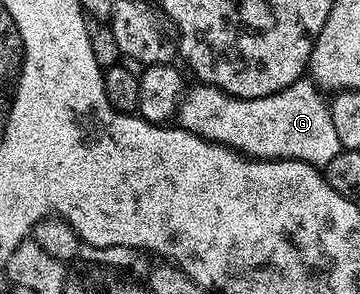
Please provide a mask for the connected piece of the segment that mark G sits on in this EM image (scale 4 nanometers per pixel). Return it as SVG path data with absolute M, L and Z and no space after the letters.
M312 79L296 80L291 86L263 98L229 96L208 84L198 83L182 95L175 120L188 132L232 148L246 158L259 160L301 160L321 170L343 151L332 122L330 105Z

